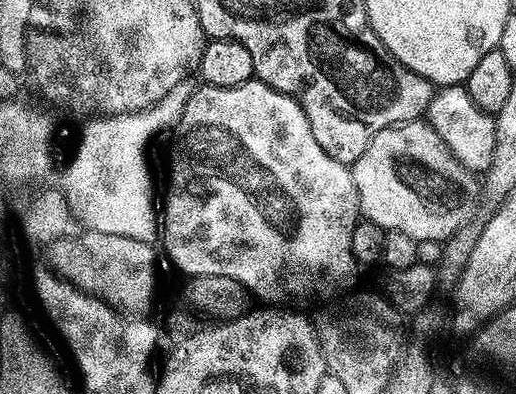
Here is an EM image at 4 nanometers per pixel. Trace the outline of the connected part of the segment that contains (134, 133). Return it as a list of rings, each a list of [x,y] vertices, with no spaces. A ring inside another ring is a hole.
[[[193,78],[182,79],[176,89],[156,105],[131,115],[94,117],[82,131],[82,140],[74,151],[74,164],[66,179],[64,194],[77,222],[87,223],[101,235],[132,237],[136,241],[154,243],[160,235],[160,211],[154,208],[154,179],[146,160],[146,146],[153,135],[173,128],[187,101],[196,90]]]

